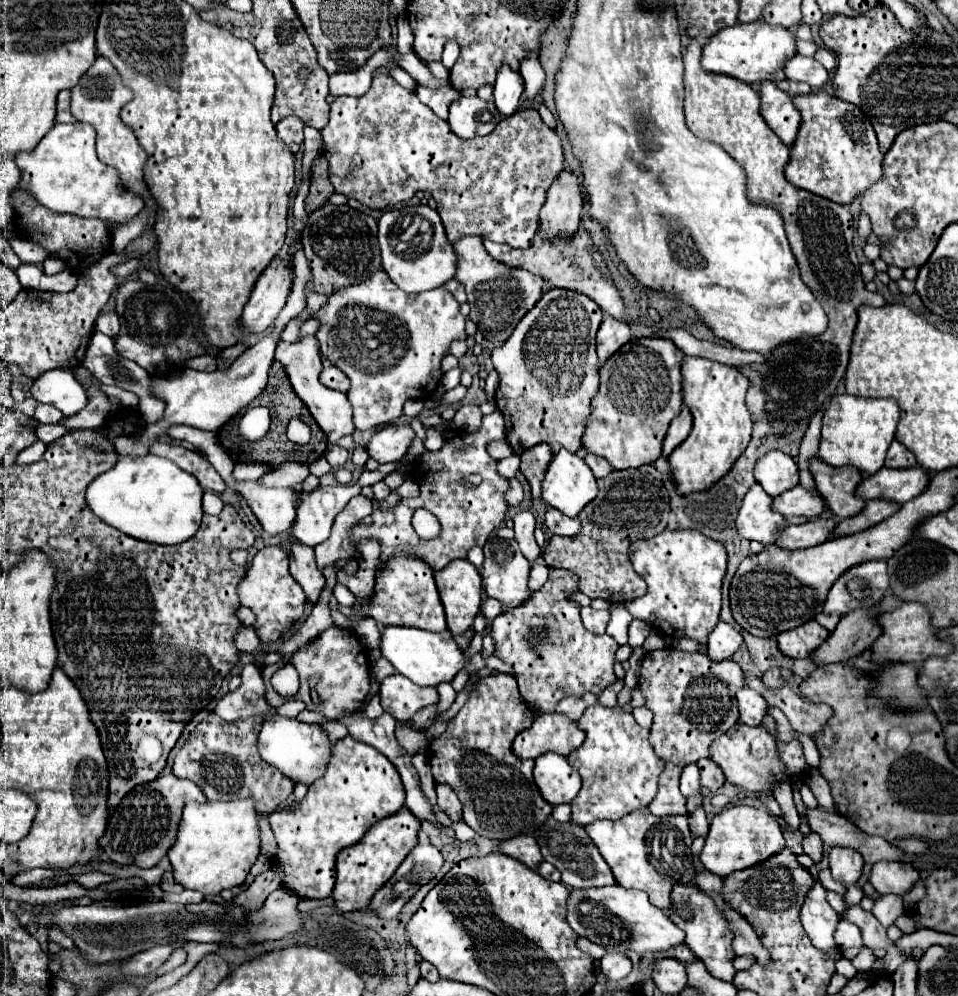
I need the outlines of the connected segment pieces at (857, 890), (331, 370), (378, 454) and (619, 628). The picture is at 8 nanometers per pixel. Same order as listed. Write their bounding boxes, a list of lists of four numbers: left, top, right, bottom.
[[844,884,863,906],[320,365,350,393],[366,421,414,463],[606,605,632,645]]

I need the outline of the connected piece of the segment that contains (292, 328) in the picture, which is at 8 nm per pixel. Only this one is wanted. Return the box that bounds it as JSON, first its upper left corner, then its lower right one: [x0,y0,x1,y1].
[280,319,300,343]

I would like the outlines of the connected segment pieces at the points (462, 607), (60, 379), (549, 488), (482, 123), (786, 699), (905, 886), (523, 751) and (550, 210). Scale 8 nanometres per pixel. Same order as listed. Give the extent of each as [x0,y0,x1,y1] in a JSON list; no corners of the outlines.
[[434,559,482,635],[30,369,88,417],[542,449,596,517],[450,95,502,139],[746,673,832,735],[870,861,920,895],[512,713,586,759],[540,171,584,239]]

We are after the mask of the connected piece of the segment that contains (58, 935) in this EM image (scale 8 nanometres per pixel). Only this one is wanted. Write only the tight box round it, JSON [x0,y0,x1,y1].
[48,929,74,949]

